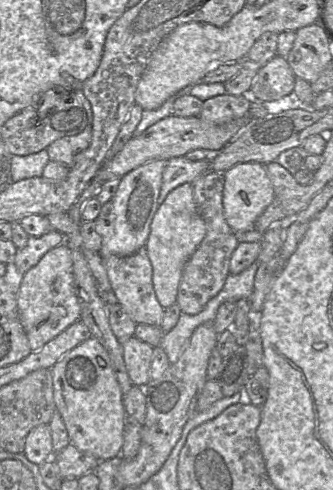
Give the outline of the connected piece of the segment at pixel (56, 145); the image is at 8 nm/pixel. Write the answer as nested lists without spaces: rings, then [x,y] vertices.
[[[87,124],[83,132],[55,140],[47,147],[49,160],[61,162],[71,168],[77,161],[77,155],[84,152],[92,138],[91,124]]]

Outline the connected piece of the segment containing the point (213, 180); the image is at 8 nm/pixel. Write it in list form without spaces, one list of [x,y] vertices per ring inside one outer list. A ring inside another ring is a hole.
[[[210,171],[192,183],[194,201],[199,215],[205,222],[206,235],[183,268],[176,304],[185,314],[200,313],[206,304],[222,290],[230,274],[230,259],[239,243],[237,234],[228,225],[224,216],[224,174]]]

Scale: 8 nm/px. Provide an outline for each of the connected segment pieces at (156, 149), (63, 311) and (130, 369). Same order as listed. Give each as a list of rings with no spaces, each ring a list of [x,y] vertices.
[[[253,102],[246,116],[222,124],[205,121],[199,116],[178,117],[170,115],[156,122],[140,135],[132,137],[117,155],[106,160],[93,179],[101,183],[112,179],[121,179],[127,173],[148,162],[183,157],[188,152],[197,149],[217,153],[234,139],[250,120],[263,118],[267,114],[263,103]]]
[[[65,242],[49,250],[23,277],[17,297],[19,320],[32,352],[80,320],[81,306],[76,294],[73,262]]]
[[[132,336],[121,342],[128,376],[134,386],[144,388],[150,382],[153,347]]]

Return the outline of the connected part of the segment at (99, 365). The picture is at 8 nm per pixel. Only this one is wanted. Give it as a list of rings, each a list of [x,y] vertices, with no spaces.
[[[89,338],[65,354],[51,370],[56,410],[65,423],[70,443],[99,461],[119,456],[126,412],[120,385],[103,345],[96,338]]]

